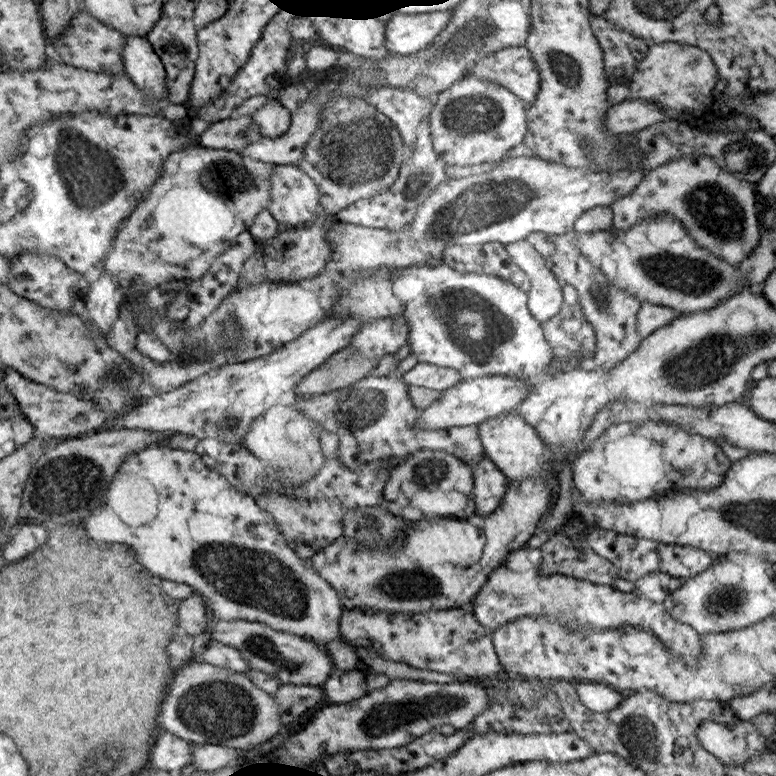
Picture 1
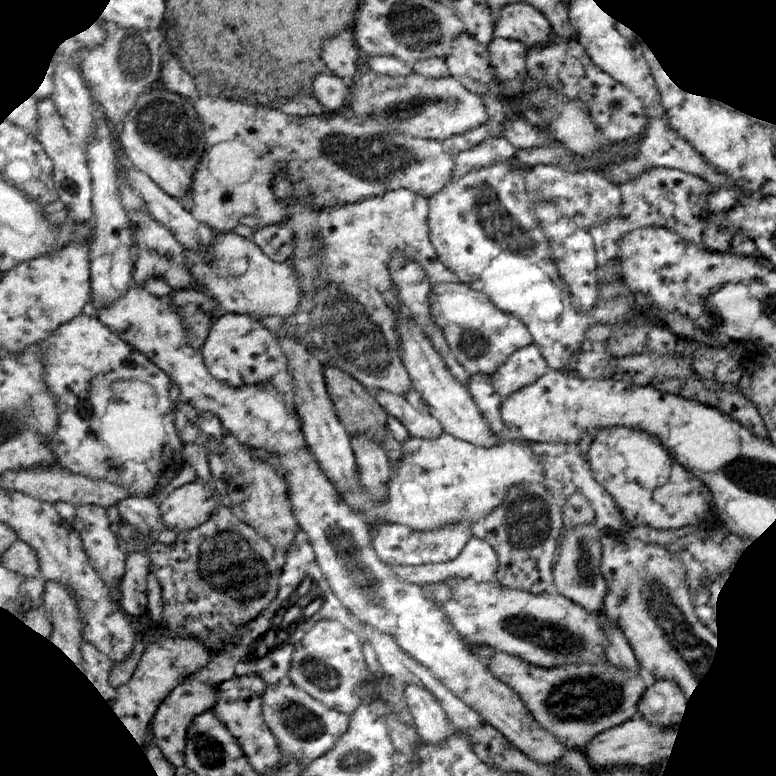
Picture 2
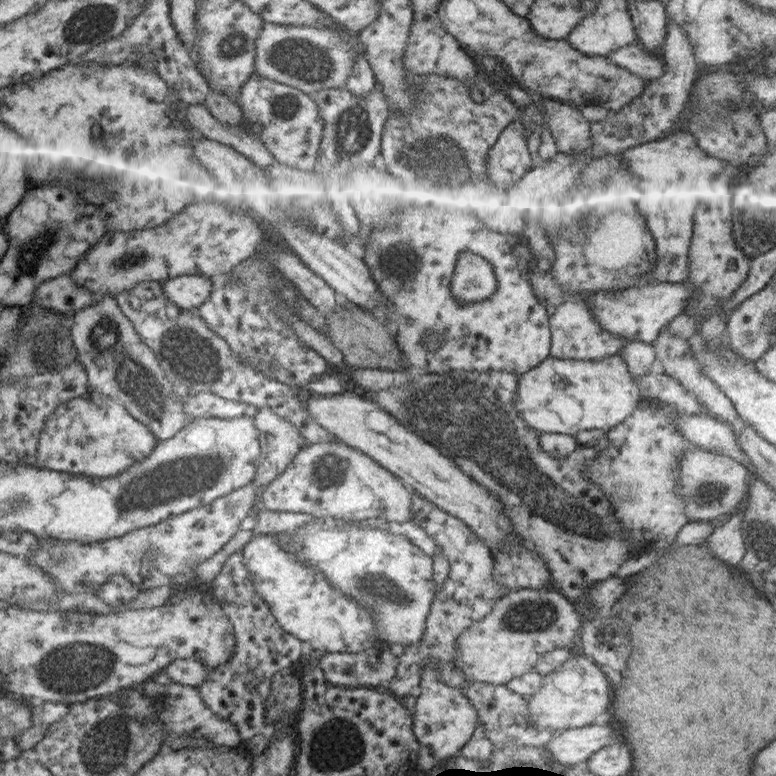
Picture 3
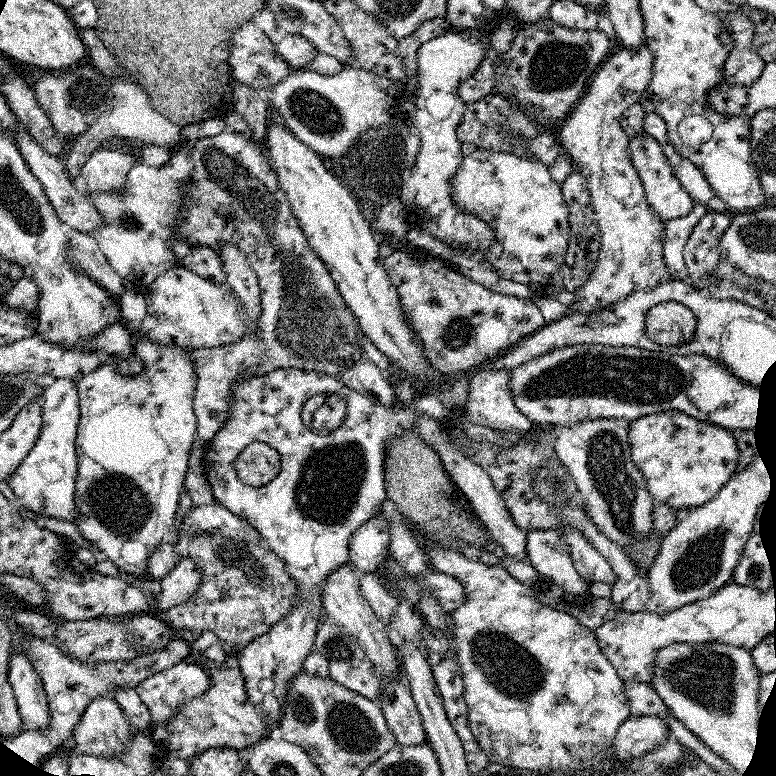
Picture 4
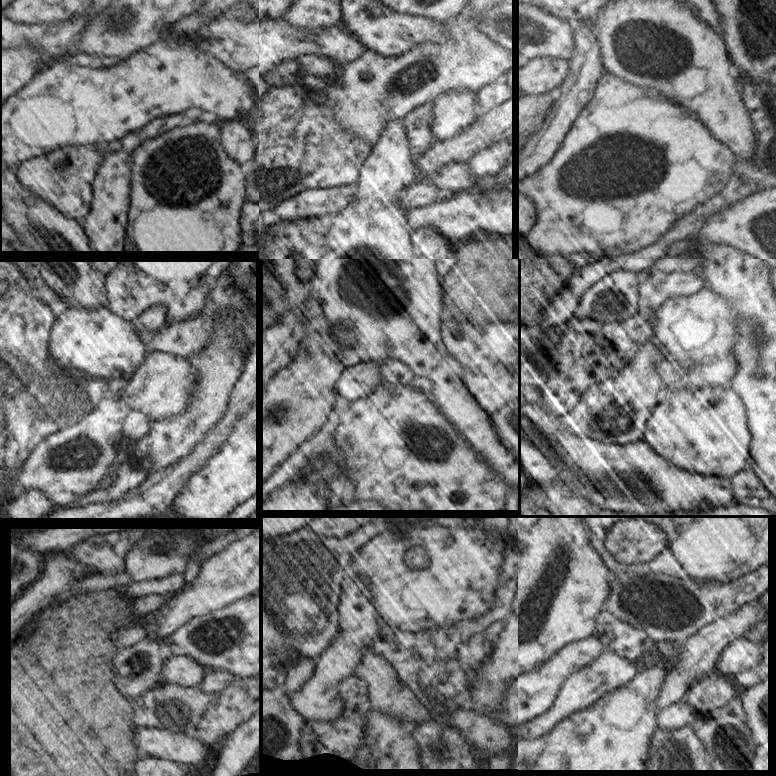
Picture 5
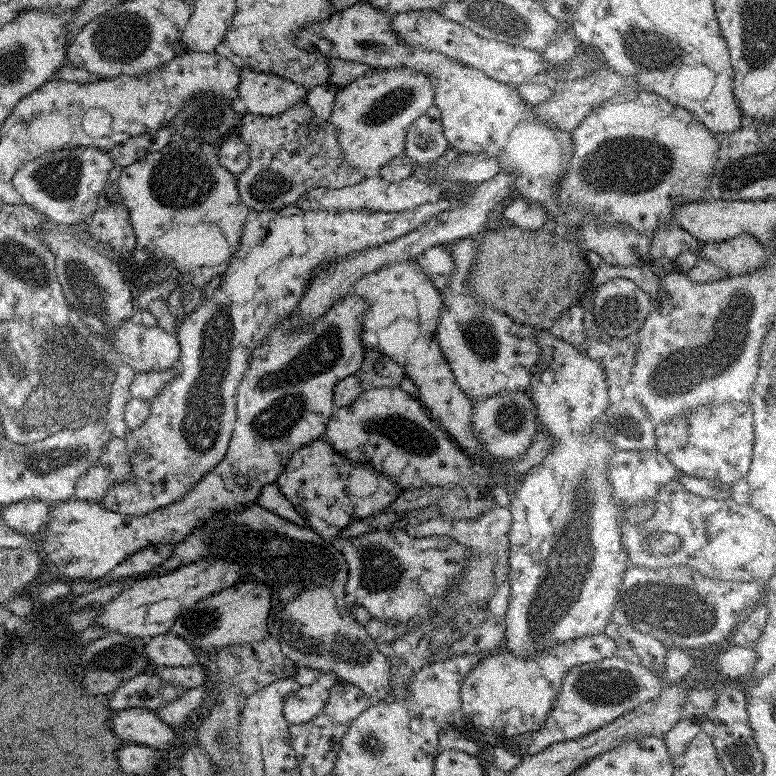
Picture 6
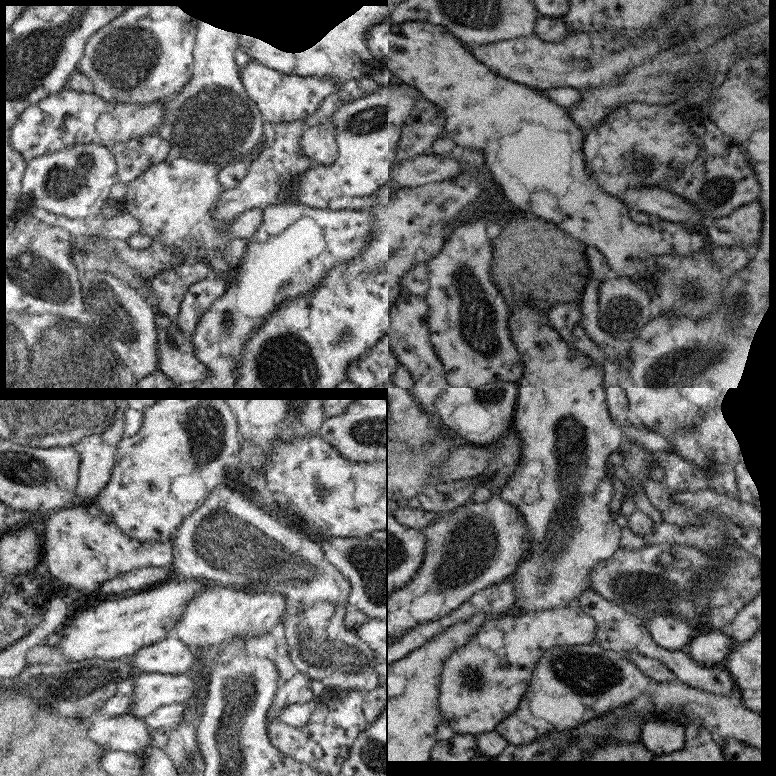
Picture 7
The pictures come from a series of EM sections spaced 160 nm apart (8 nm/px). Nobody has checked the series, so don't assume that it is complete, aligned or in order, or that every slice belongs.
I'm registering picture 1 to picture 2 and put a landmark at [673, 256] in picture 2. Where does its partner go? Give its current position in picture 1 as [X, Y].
[559, 652]

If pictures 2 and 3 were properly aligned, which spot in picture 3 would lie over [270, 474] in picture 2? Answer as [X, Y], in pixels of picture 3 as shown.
[431, 252]

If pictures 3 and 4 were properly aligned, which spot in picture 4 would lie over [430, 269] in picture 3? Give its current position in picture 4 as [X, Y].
[296, 479]

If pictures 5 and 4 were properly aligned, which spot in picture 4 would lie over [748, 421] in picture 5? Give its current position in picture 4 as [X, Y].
[733, 484]

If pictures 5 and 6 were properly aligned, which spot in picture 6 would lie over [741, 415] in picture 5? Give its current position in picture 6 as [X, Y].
[738, 418]

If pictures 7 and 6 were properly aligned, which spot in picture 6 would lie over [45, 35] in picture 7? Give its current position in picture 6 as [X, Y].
[39, 30]

